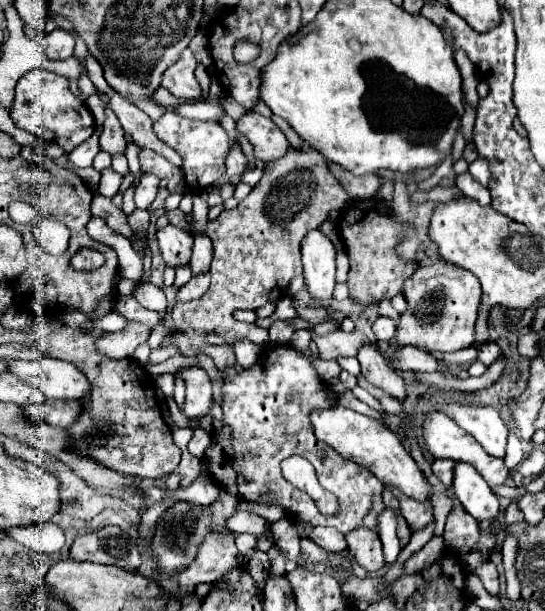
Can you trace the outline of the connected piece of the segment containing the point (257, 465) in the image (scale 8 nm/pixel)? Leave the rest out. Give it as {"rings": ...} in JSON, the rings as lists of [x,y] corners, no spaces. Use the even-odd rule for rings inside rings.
{"rings":[[[267,347],[255,365],[223,383],[223,427],[213,433],[205,453],[205,463],[213,479],[225,491],[247,501],[255,501],[261,491],[269,491],[273,503],[285,507],[291,519],[335,527],[341,533],[355,527],[375,529],[377,515],[383,511],[383,483],[369,469],[343,459],[313,433],[309,413],[313,409],[327,409],[329,393],[331,389],[317,377],[301,353],[287,347]],[[293,453],[309,459],[319,483],[339,497],[341,509],[333,519],[323,517],[315,501],[281,475],[281,461]]]}

